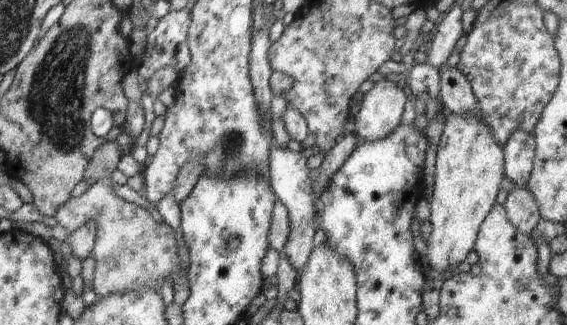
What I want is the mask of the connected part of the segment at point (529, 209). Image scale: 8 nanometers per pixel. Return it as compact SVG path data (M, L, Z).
M516 186L502 206L511 226L515 227L522 235L531 236L540 219L537 203L531 193L521 186Z

